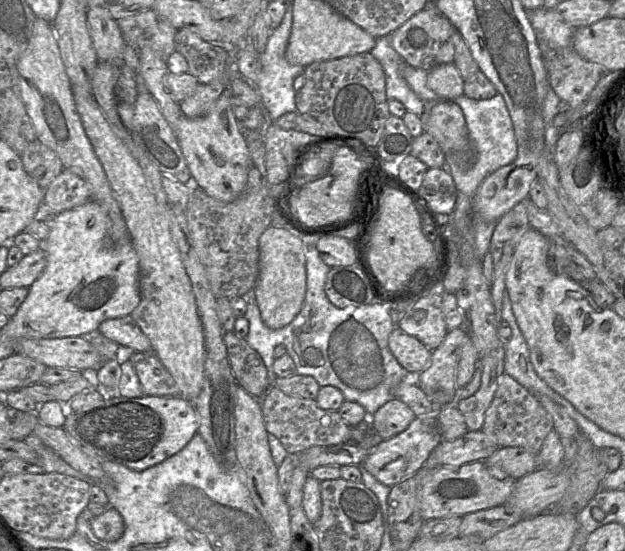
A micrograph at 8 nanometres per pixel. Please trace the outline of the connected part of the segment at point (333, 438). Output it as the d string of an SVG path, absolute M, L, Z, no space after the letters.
M276 386L262 401L262 415L266 430L283 445L288 455L300 454L313 446L336 446L350 441L351 428L338 411L321 409L312 399L287 395Z

